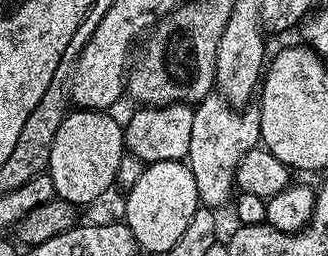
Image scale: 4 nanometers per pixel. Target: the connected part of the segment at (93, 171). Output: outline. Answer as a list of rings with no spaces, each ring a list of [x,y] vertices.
[[[72,109],[61,120],[61,128],[57,128],[57,136],[53,136],[53,148],[47,161],[47,170],[53,180],[56,195],[73,203],[76,208],[83,208],[86,202],[95,202],[107,189],[115,186],[117,164],[121,164],[125,147],[123,144],[122,121],[114,118],[114,113],[105,110]]]

